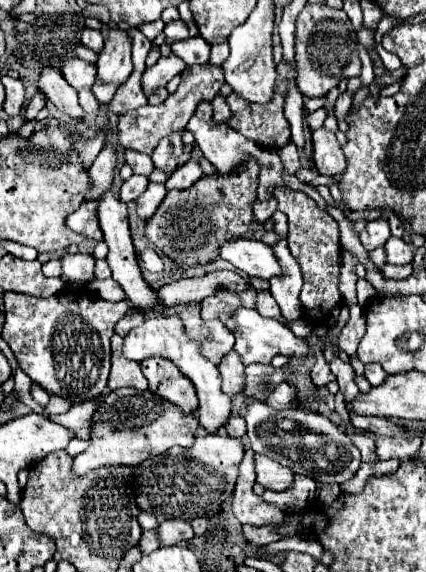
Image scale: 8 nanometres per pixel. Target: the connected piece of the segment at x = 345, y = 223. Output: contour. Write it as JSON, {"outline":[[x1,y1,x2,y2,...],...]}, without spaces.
{"outline":[[329,206,329,214,337,220,337,224,339,224,339,228,341,228,341,244,343,244,347,250,351,250,351,252,359,258,359,262,366,268,373,267,380,270,380,268,375,266,367,258,367,250,365,250,363,244,359,242,359,234,353,230,353,222,349,222,349,220,343,216,341,210,331,208,331,206]]}

